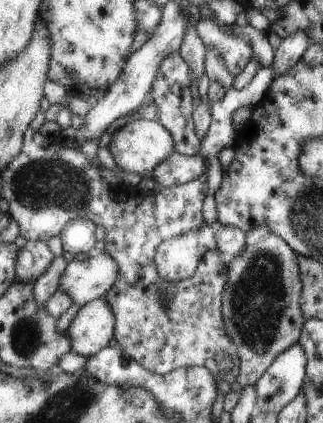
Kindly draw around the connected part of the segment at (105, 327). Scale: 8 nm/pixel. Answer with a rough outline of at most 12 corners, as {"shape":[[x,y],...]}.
{"shape":[[103,295],[79,307],[65,332],[89,357],[114,337]]}

